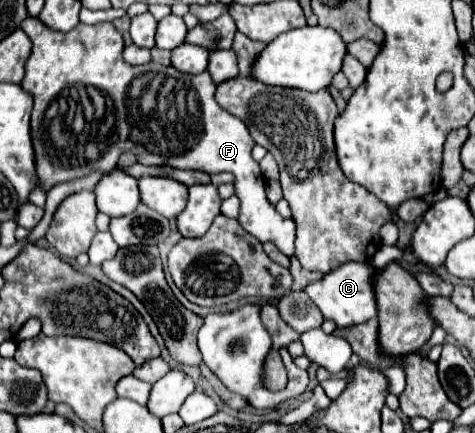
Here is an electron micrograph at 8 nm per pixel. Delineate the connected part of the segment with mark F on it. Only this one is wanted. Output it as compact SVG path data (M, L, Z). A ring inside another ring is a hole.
M28 16L20 28L28 34L32 40L32 54L26 60L26 76L22 80L22 88L34 98L34 110L30 118L30 132L32 132L32 146L34 146L34 162L36 162L36 174L40 184L30 192L30 202L36 206L44 206L46 192L56 186L58 182L66 180L76 180L76 178L86 178L92 172L112 172L116 168L116 162L120 154L132 152L140 164L150 164L150 166L170 166L170 168L180 168L180 170L200 170L206 174L214 172L230 172L234 174L234 190L240 200L240 214L238 222L242 228L258 238L260 242L272 242L276 244L286 256L294 254L294 234L296 234L296 224L292 218L284 218L276 212L274 204L268 202L266 192L264 192L264 176L260 172L258 162L252 158L252 148L254 140L246 130L246 124L226 112L216 100L214 92L216 86L210 78L208 72L202 74L182 74L172 66L162 66L156 62L148 62L144 66L130 66L122 60L122 48L124 40L120 32L112 24L96 24L96 26L86 26L78 24L70 32L54 32L46 28L38 18ZM74 84L84 84L84 86L94 86L104 96L108 98L108 112L102 118L94 120L74 120L66 122L64 118L48 120L46 110L50 106L50 100L54 102L60 92L68 86Z

